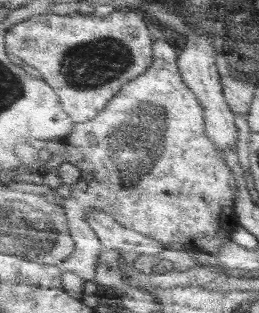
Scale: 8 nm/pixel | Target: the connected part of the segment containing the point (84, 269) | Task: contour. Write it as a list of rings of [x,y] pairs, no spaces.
[[[151,19],[151,24],[154,24],[162,31],[160,39],[155,42],[155,57],[153,64],[147,73],[141,74],[135,81],[128,82],[121,89],[117,97],[113,97],[109,102],[107,109],[100,114],[99,117],[92,121],[76,124],[73,133],[65,140],[47,141],[45,149],[55,158],[61,158],[63,162],[75,164],[83,171],[83,178],[72,185],[72,193],[64,198],[64,208],[68,212],[68,220],[70,230],[76,240],[76,251],[71,258],[68,258],[60,265],[63,272],[74,272],[85,277],[87,281],[96,281],[96,272],[99,269],[100,253],[103,250],[101,241],[96,237],[92,224],[89,222],[88,215],[91,209],[103,211],[113,216],[117,223],[121,223],[123,227],[136,230],[145,236],[149,236],[162,242],[163,244],[173,244],[173,242],[181,242],[187,249],[199,249],[208,252],[209,254],[220,253],[225,243],[228,243],[233,238],[233,233],[241,227],[240,220],[237,217],[237,196],[240,192],[240,180],[237,179],[237,174],[226,162],[226,159],[221,155],[221,151],[217,149],[217,144],[213,143],[213,139],[208,135],[207,112],[204,110],[204,103],[196,95],[196,91],[184,79],[183,71],[180,69],[180,51],[176,50],[173,40],[173,33],[167,27],[161,26],[155,19]]]

